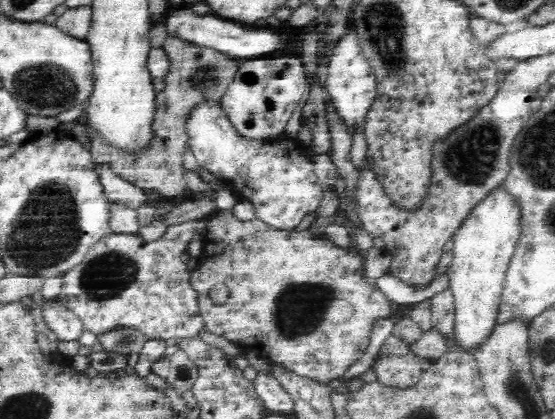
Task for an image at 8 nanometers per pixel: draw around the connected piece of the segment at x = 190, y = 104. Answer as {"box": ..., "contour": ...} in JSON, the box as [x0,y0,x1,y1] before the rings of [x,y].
{"box":[86,36,240,198],"contour":[[[176,36],[166,38],[162,48],[169,55],[171,68],[170,73],[162,79],[164,90],[157,94],[157,112],[154,113],[154,124],[152,124],[154,127],[152,146],[146,152],[129,154],[107,146],[95,134],[95,130],[91,130],[87,125],[86,127],[92,135],[90,152],[94,163],[106,164],[111,172],[143,190],[146,196],[150,192],[158,192],[160,197],[172,198],[188,194],[183,167],[184,152],[188,149],[185,122],[200,102],[221,102],[228,85],[235,78],[240,62],[228,59],[212,48],[203,48]]]}

